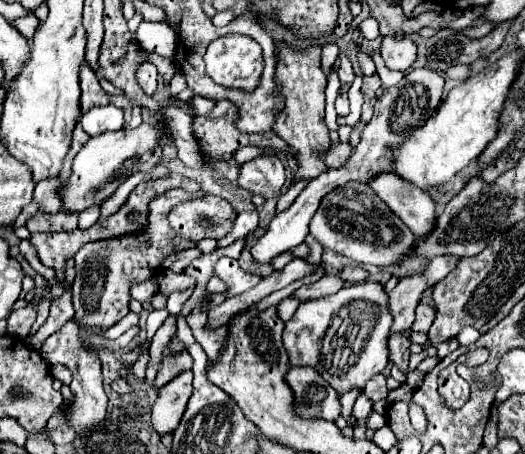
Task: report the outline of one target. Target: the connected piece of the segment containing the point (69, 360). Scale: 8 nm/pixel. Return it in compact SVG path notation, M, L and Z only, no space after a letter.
M69 320L61 330L57 330L55 334L51 334L45 340L45 344L41 346L39 352L45 356L45 360L49 364L63 364L71 370L73 380L71 380L69 388L75 394L71 422L73 422L73 430L77 432L77 436L85 436L93 426L99 426L107 416L107 396L105 396L105 390L103 390L101 362L99 362L99 356L97 356L95 348L89 346L83 340L79 324L75 320Z

